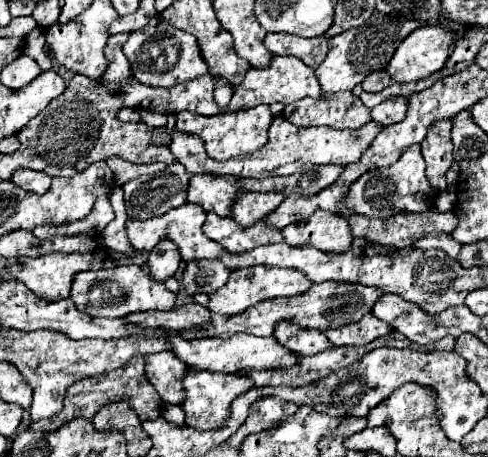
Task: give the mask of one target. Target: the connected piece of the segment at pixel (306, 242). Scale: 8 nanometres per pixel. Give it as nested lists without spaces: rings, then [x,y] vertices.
[[[323,210],[303,222],[293,222],[291,226],[285,226],[281,232],[289,246],[313,246],[317,250],[335,254],[347,252],[353,242],[347,220]]]

